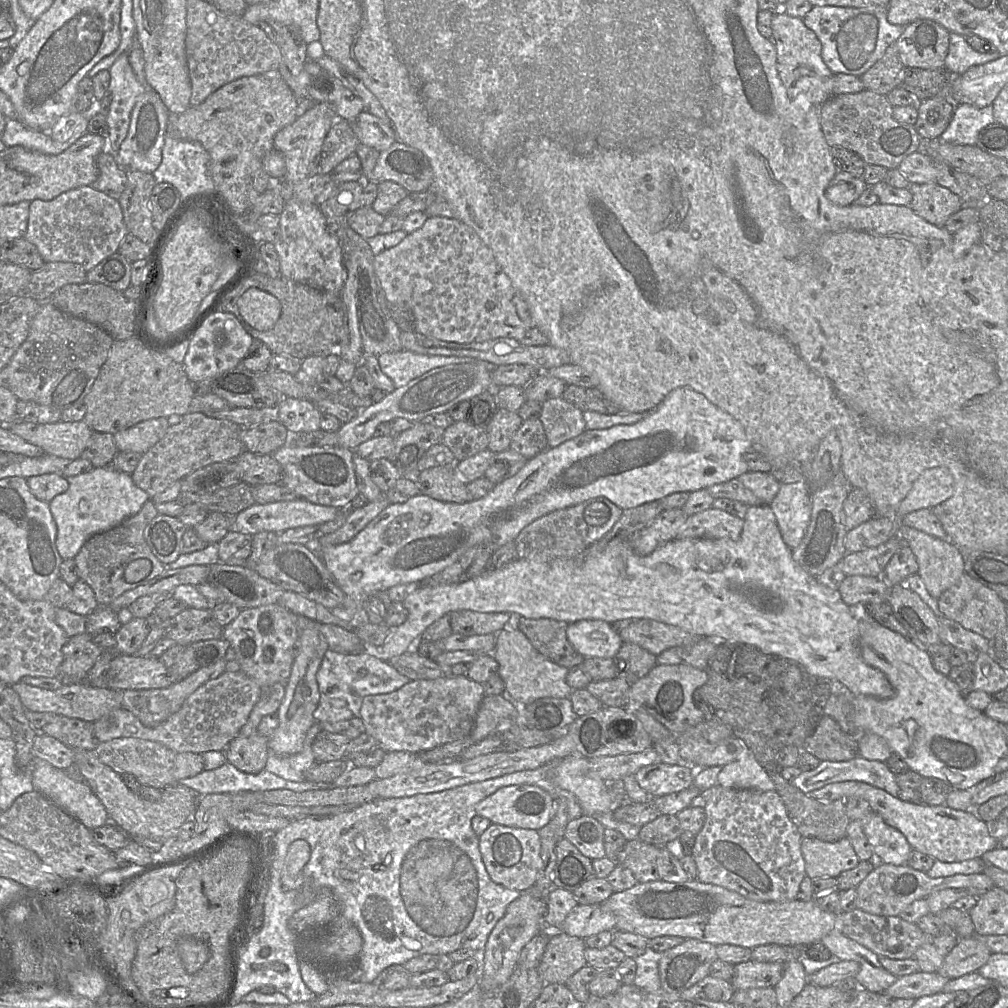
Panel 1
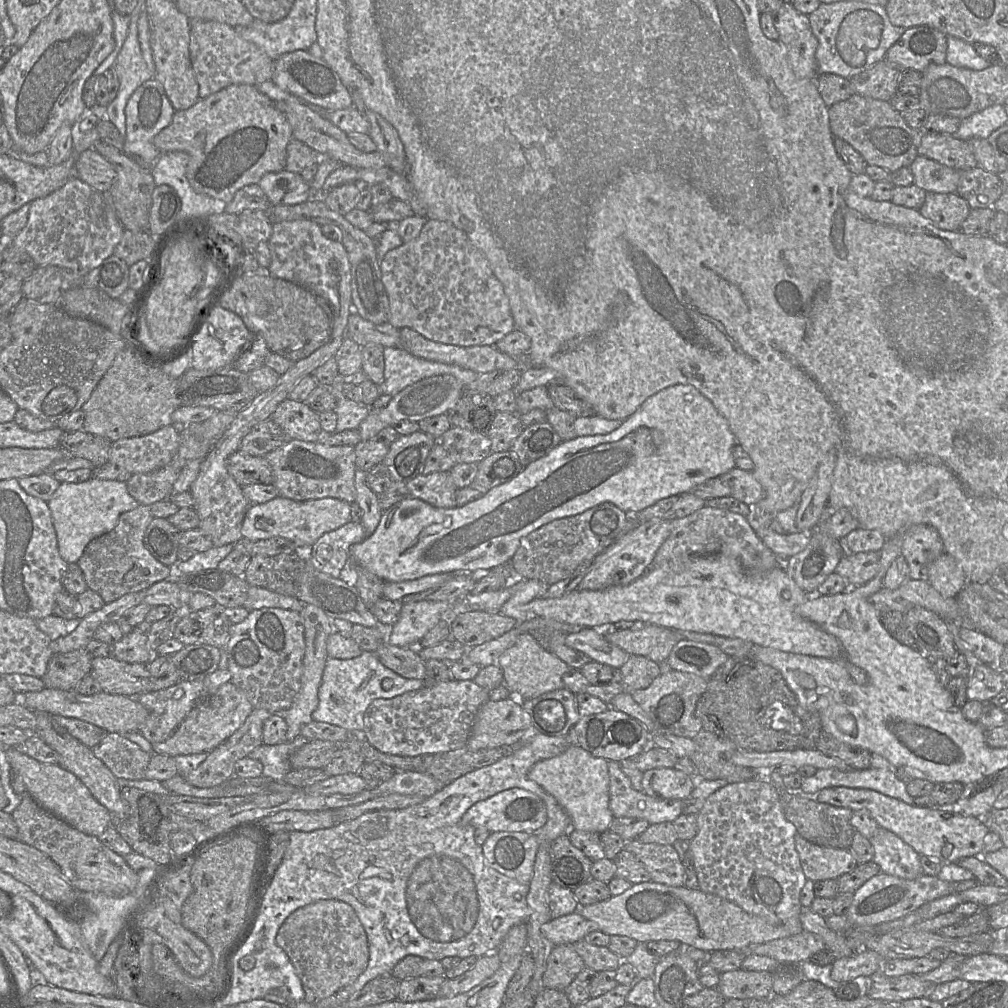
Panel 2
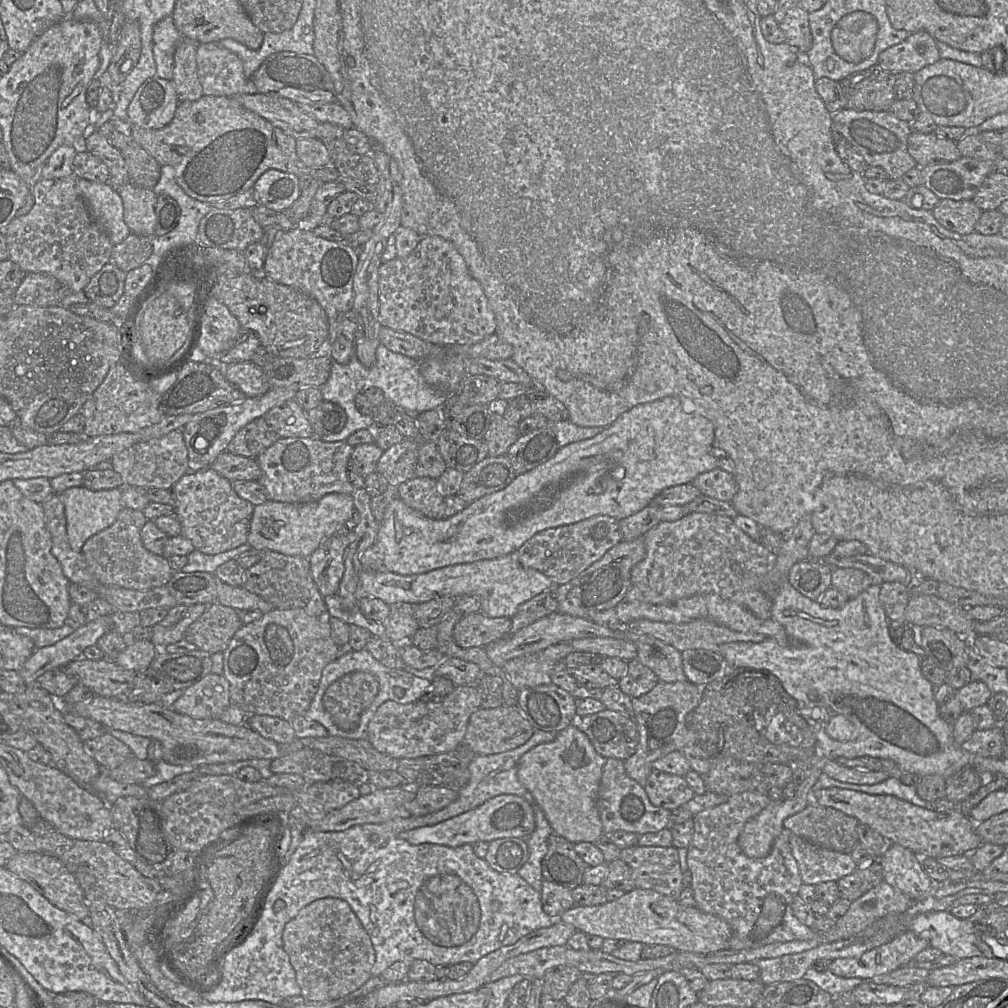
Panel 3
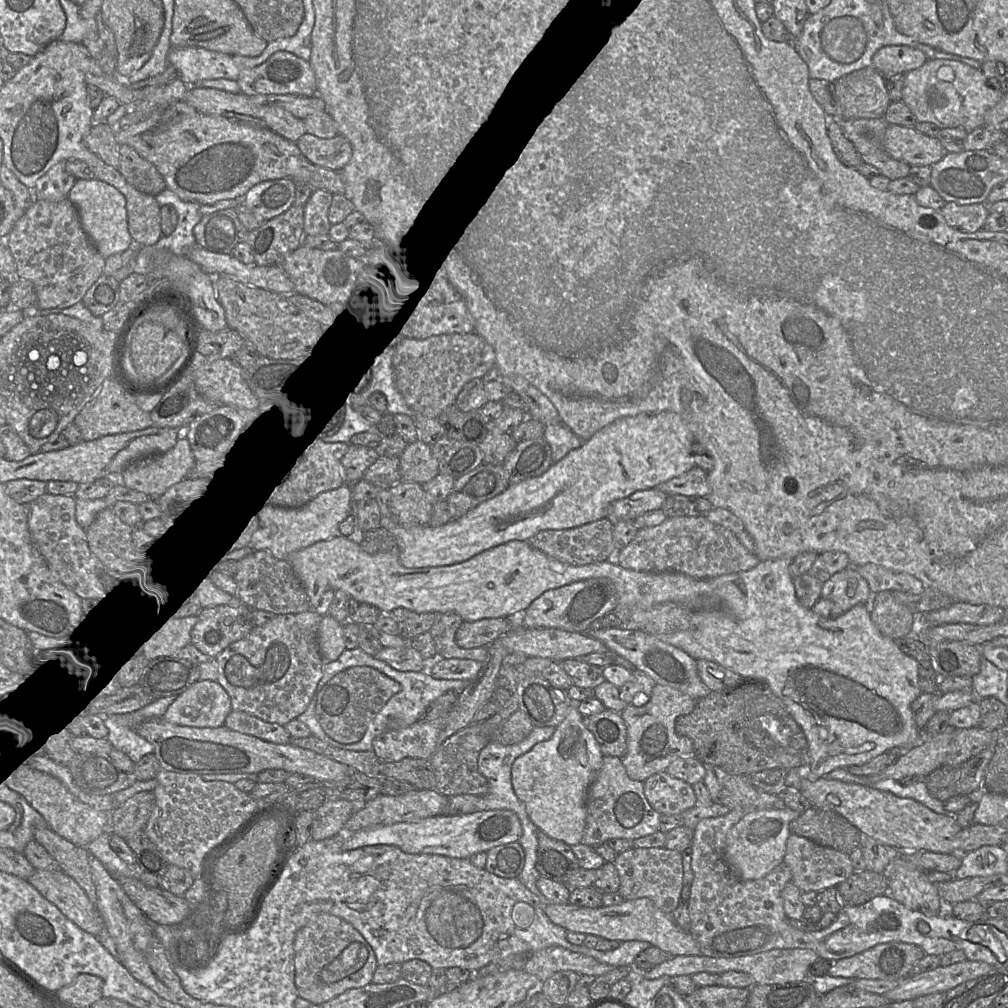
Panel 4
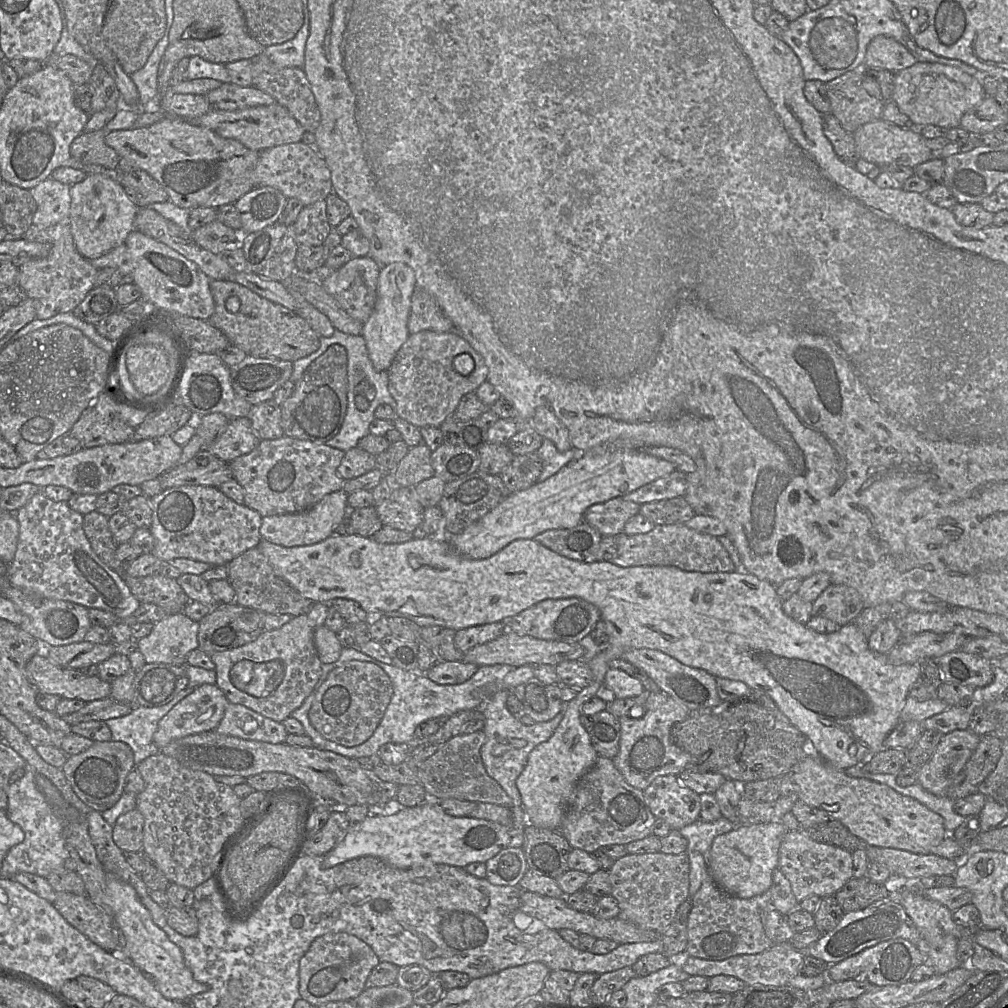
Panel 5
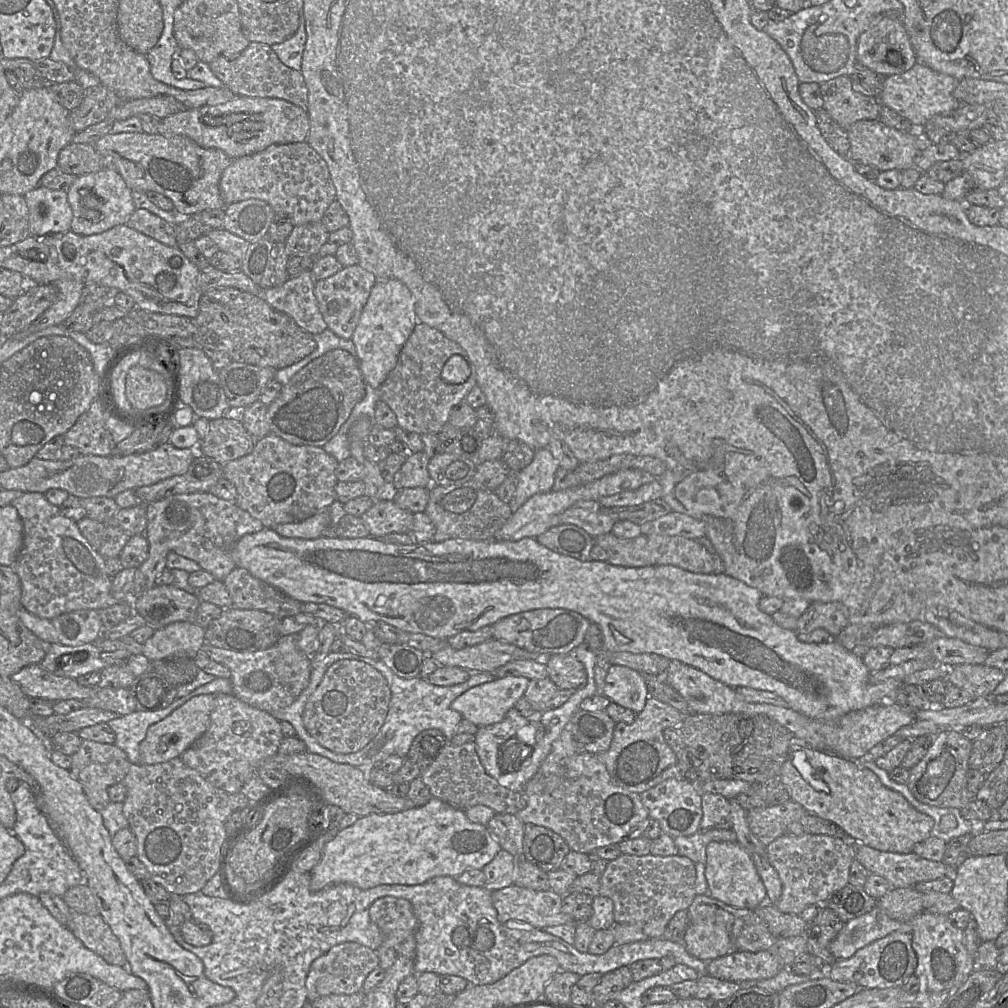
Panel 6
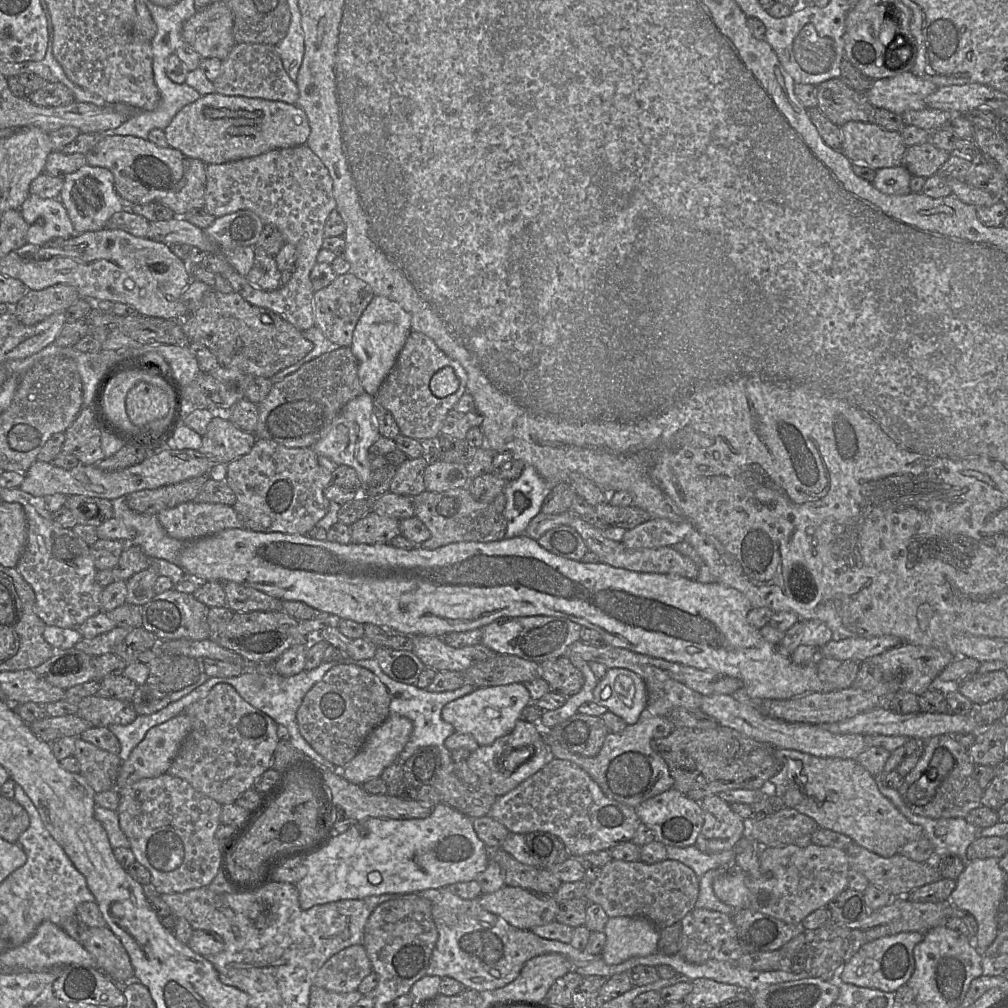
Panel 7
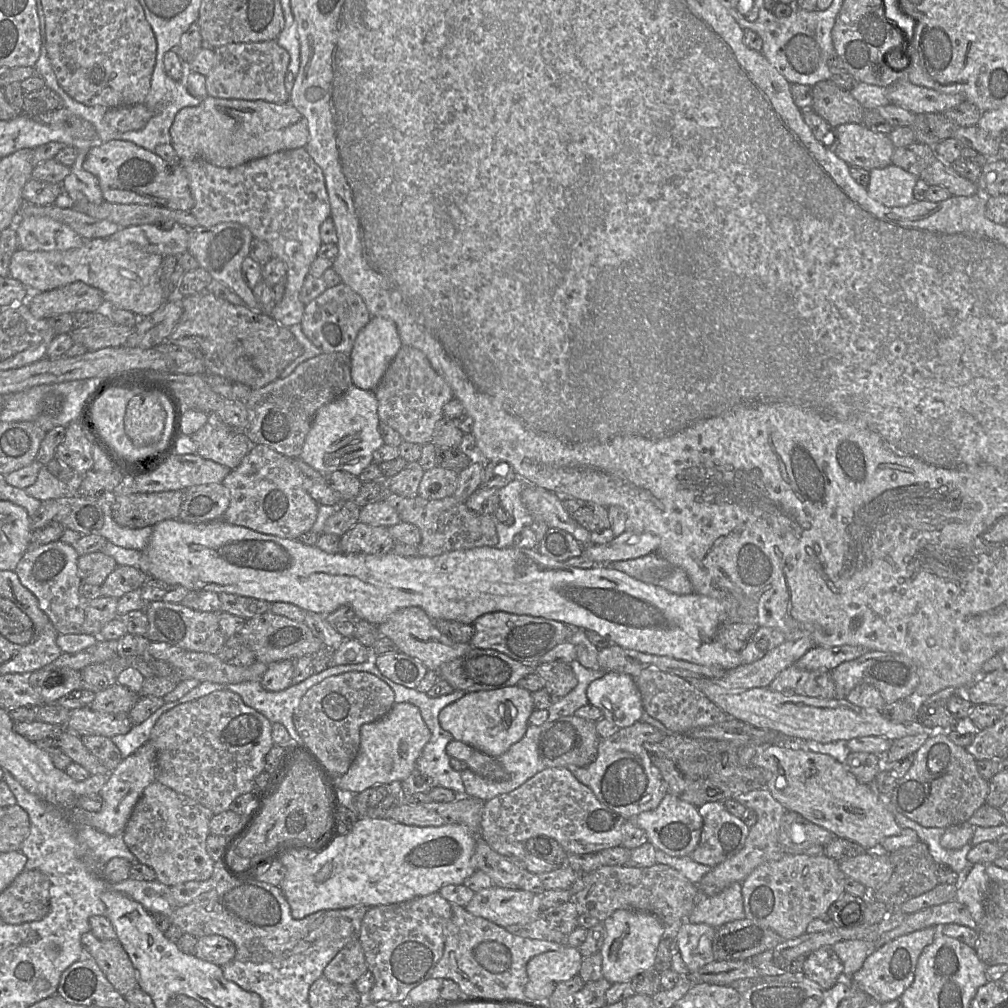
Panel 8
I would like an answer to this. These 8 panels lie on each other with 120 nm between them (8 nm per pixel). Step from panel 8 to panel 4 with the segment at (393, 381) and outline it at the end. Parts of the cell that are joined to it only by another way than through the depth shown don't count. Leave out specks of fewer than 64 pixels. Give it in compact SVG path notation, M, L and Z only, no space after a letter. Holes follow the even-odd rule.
M443 334L428 339L400 343L394 352L396 385L408 407L416 414L438 418L456 399L469 381L494 376L496 354L487 341L477 335Z

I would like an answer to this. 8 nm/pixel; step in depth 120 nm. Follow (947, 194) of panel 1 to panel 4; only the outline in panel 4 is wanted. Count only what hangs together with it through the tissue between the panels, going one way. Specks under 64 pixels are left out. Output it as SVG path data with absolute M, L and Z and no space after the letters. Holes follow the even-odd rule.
M946 202L940 212L949 226L964 232L983 229L990 213L985 203L958 204L955 202Z

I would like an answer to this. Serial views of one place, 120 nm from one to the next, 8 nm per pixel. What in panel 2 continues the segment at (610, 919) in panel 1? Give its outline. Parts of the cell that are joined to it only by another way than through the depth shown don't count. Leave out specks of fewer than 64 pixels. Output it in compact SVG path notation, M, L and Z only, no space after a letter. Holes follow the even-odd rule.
M578 911L550 919L542 925L542 933L554 945L572 945L590 932L598 930L595 922L586 919Z

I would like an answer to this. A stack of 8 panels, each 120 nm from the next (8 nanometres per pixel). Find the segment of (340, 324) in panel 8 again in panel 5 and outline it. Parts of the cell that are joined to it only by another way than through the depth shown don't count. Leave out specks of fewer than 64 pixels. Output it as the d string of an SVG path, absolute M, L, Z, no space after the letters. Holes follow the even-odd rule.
M353 257L321 285L352 318L364 324L374 310L380 271L371 257Z

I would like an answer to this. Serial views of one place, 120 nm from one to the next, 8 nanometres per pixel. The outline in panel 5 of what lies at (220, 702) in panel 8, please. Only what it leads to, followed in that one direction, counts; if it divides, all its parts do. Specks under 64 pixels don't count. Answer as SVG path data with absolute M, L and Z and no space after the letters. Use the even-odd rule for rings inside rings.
M230 702L215 730L224 735L273 744L285 743L288 736L282 722L262 716L244 705Z

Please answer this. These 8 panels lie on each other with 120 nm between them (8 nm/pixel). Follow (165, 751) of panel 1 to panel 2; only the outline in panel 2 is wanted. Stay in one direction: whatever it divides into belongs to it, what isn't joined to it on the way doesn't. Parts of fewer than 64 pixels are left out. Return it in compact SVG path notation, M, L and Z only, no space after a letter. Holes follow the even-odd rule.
M107 733L91 749L117 778L123 779L144 779L152 757L151 753L119 733Z

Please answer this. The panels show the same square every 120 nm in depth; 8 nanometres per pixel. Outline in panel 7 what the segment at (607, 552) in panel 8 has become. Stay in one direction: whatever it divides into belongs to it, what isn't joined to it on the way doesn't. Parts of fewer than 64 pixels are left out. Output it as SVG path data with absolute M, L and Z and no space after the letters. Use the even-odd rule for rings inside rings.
M650 519L633 529L626 530L622 544L631 550L659 548L686 541L687 526L668 519Z

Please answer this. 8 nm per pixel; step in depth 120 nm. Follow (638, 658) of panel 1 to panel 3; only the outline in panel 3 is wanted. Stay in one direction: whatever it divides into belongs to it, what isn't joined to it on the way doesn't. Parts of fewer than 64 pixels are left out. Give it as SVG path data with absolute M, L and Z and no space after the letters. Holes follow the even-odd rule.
M637 659L627 661L627 672L619 679L619 689L631 698L648 693L660 681L657 675Z

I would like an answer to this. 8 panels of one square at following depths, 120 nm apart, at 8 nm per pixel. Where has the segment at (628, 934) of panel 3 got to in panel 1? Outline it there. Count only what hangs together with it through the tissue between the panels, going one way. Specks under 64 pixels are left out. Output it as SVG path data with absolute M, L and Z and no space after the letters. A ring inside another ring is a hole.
M663 880L637 883L630 889L614 892L601 904L603 911L614 915L616 929L634 933L647 939L659 936L679 936L684 939L696 939L717 945L731 944L748 949L760 945L776 944L790 947L805 947L819 942L836 928L837 913L823 910L815 901L755 901L741 894L718 886L691 880L683 883L666 882Z

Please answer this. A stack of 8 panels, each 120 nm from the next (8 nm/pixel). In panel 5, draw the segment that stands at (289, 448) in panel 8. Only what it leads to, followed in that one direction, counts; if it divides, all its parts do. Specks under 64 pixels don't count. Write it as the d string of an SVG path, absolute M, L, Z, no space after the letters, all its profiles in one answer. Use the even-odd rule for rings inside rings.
M332 344L308 366L302 377L295 383L293 394L280 405L282 414L281 426L285 436L317 443L326 443L339 432L348 406L347 364L346 349L342 345Z

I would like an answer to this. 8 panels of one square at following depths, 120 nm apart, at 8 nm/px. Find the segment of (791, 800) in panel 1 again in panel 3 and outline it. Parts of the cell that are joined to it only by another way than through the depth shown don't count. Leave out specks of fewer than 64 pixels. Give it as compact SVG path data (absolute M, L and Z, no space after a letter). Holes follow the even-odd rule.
M810 802L802 811L797 812L784 820L784 828L790 830L806 841L818 847L850 854L859 843L856 817L847 815L840 810L829 806L821 806Z

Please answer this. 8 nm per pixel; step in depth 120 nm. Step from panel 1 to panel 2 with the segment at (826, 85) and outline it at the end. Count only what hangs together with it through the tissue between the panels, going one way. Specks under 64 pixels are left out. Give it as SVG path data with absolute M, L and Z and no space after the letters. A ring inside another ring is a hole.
M782 3L778 11L770 14L796 77L816 79L818 40L812 33L808 15L797 11L792 3Z

